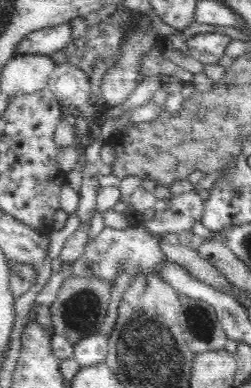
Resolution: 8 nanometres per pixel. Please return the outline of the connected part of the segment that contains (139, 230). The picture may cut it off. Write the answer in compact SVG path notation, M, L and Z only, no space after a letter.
M130 226L126 230L114 230L105 227L92 242L88 242L82 256L72 264L61 264L60 271L52 273L50 279L36 295L36 300L30 308L29 316L36 318L36 309L39 306L50 307L56 301L56 294L64 280L72 276L95 276L104 282L116 282L116 276L126 270L129 273L152 272L166 264L166 255L161 250L158 236L142 227Z

